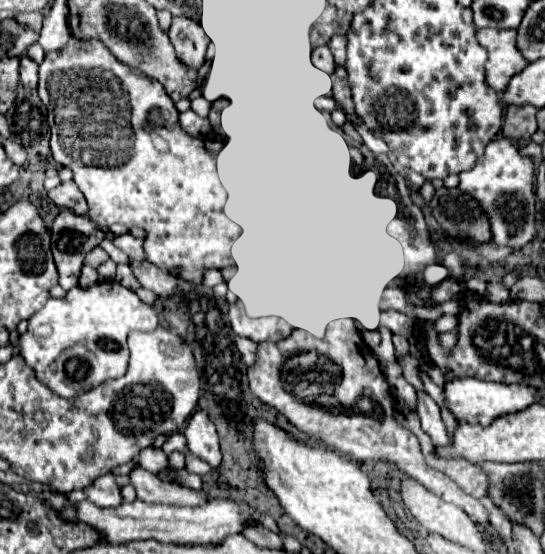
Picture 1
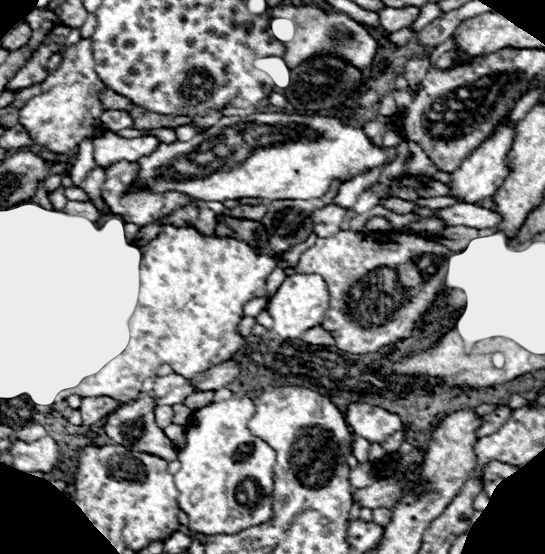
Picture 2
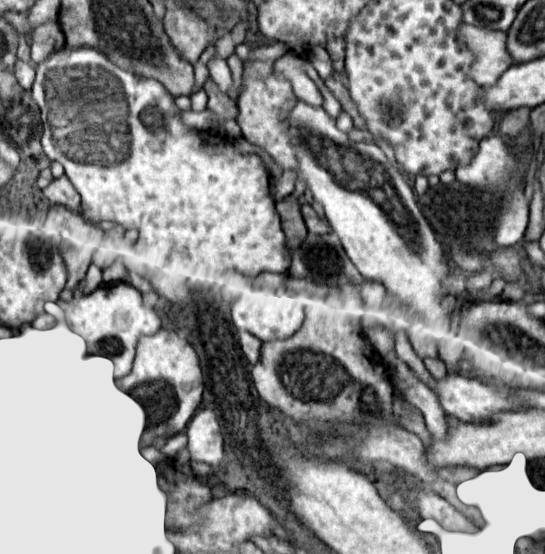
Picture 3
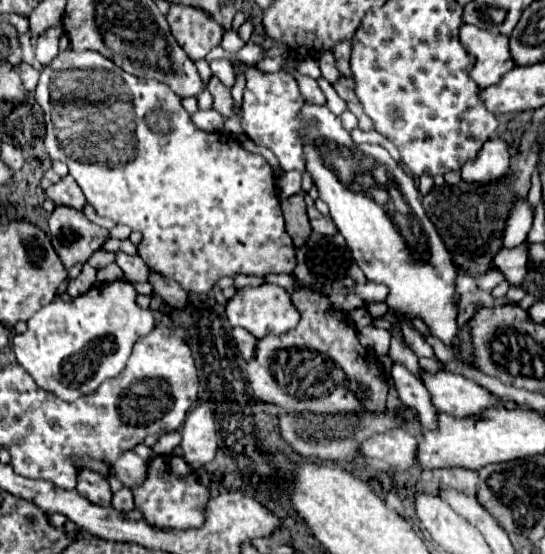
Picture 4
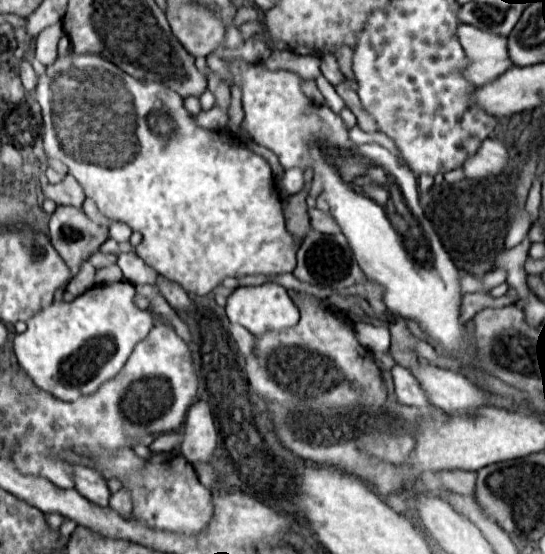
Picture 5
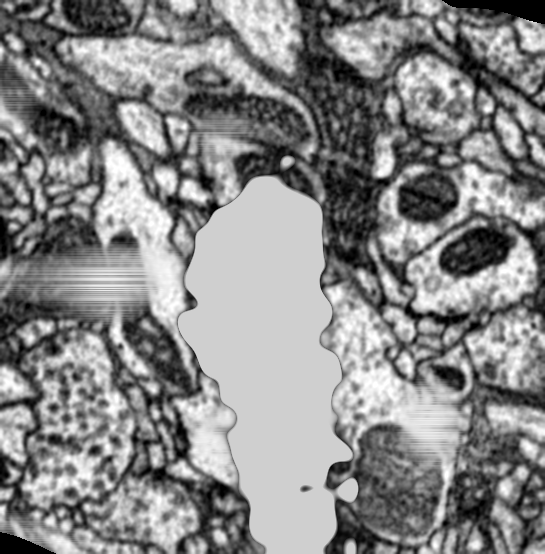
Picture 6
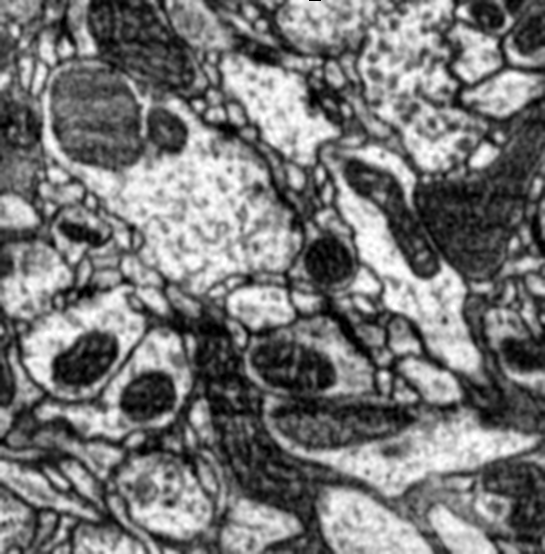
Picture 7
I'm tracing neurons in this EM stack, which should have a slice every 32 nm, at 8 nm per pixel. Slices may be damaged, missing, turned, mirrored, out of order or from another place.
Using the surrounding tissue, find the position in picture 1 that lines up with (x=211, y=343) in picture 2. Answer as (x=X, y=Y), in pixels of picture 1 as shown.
(x=184, y=259)

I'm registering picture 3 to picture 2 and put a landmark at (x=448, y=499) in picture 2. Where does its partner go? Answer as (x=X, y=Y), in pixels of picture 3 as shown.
(x=181, y=544)

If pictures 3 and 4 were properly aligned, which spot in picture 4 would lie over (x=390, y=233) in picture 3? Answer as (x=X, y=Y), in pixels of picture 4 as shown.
(x=395, y=234)

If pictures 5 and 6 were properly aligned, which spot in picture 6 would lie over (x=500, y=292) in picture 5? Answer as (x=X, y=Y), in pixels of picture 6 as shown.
(x=59, y=197)

